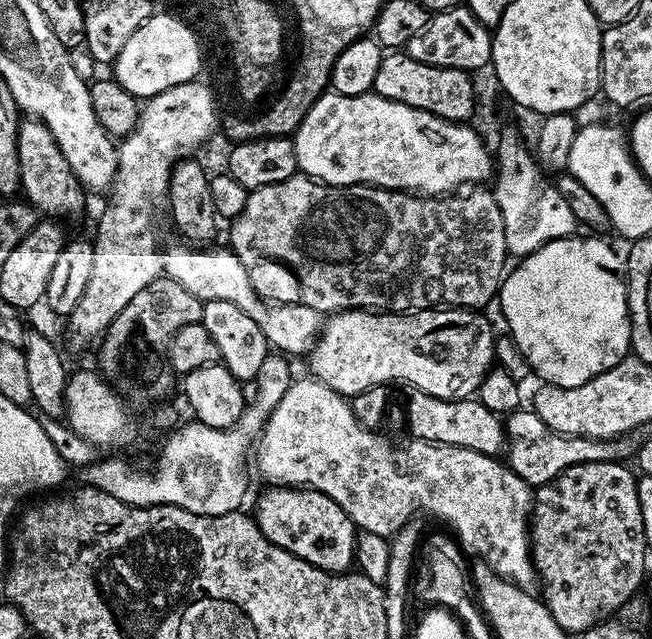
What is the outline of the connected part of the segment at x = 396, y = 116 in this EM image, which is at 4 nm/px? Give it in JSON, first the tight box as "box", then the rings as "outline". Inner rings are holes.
{"box":[294,90,444,194],"outline":[[[329,90],[314,102],[310,114],[306,114],[302,126],[294,133],[296,167],[301,173],[312,176],[308,178],[325,186],[348,188],[352,184],[373,184],[375,188],[416,194],[420,189],[420,160],[436,156],[436,136],[444,136],[444,120],[426,110],[375,94],[343,96]]]}

